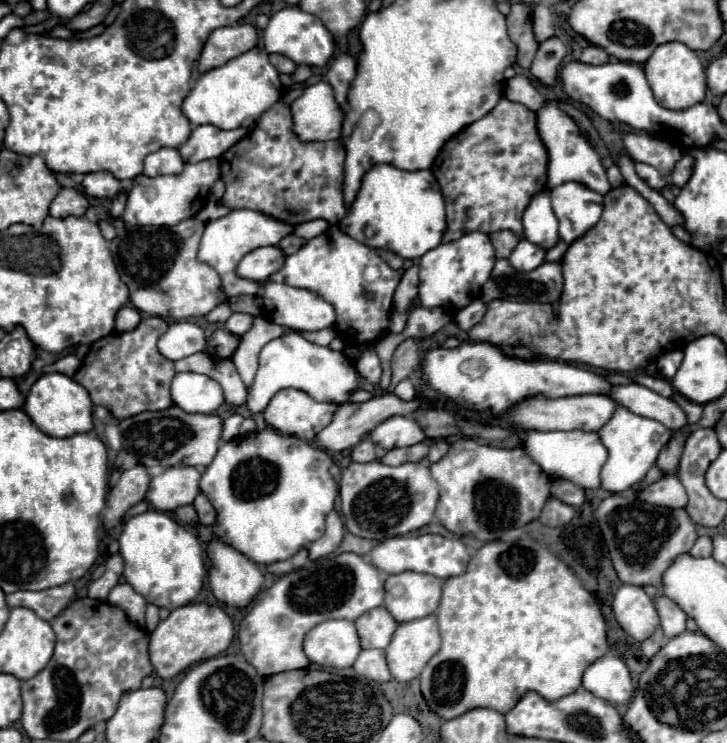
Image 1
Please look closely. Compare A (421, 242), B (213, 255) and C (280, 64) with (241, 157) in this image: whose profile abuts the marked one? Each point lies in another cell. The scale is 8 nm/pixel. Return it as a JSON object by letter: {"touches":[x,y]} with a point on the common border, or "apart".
{"A":{"touches":[343,216]},"B":{"touches":[265,214]},"C":"apart"}

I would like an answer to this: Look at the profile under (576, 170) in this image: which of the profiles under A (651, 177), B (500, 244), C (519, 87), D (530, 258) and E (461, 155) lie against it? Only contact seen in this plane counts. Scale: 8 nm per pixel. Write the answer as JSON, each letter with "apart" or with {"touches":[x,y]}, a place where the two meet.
{"A":"apart","B":"apart","C":{"touches":[542,105]},"D":"apart","E":{"touches":[544,148]}}

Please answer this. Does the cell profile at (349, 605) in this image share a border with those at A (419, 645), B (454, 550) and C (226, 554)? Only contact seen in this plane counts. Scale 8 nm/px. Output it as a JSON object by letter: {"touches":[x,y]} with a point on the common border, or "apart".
{"A":"apart","B":{"touches":[371,563]},"C":{"touches":[259,593]}}

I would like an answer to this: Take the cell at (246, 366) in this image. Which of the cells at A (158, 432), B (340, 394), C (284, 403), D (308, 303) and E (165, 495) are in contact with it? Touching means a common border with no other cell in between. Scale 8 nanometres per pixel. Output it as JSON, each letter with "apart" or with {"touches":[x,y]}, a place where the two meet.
{"A":"apart","B":{"touches":[260,351]},"C":"apart","D":{"touches":[278,323]},"E":"apart"}

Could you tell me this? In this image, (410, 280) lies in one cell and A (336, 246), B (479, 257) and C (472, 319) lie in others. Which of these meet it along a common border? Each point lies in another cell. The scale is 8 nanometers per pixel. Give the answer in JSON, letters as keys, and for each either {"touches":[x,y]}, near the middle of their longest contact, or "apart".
{"A":{"touches":[395,290]},"B":{"touches":[419,281]},"C":"apart"}

